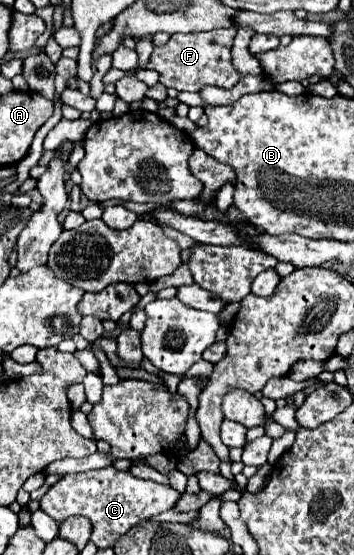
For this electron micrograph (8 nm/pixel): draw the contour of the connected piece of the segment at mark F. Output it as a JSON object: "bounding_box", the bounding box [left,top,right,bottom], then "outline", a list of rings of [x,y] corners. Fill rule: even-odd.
{"bounding_box":[147,29,241,91],"outline":[[[213,29],[189,35],[171,35],[163,47],[155,47],[147,69],[159,73],[159,83],[173,87],[177,91],[201,91],[205,85],[215,85],[231,89],[241,77],[231,63],[231,47],[235,39],[235,29]]]}

